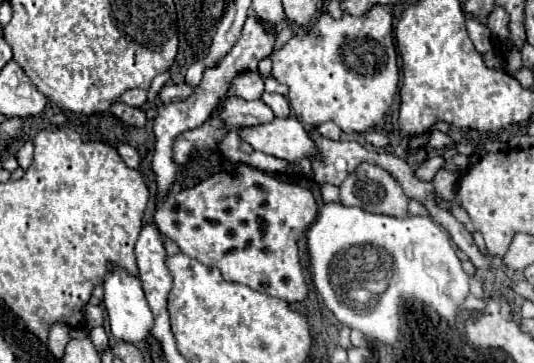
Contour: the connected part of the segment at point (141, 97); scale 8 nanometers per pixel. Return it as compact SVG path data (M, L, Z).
M131 88L119 100L129 104L129 106L143 106L147 100L147 90L145 88Z

